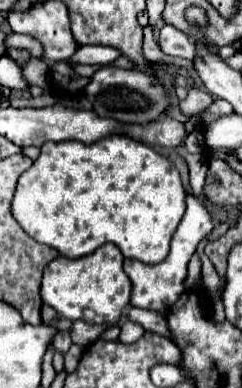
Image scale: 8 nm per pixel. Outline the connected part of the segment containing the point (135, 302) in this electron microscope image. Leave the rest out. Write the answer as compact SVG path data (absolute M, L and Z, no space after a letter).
M189 194L187 198L187 212L177 228L177 232L173 234L173 240L171 240L171 250L167 254L167 258L159 264L145 264L145 262L139 262L139 260L131 260L127 258L125 264L123 264L123 270L127 272L127 276L131 278L133 282L133 294L131 294L131 306L139 306L139 308L147 308L147 310L157 310L157 312L167 312L175 302L177 298L183 294L183 280L187 276L187 264L189 264L189 258L193 256L199 240L209 234L213 230L213 222L205 210L205 206L199 204L197 198L193 198Z

